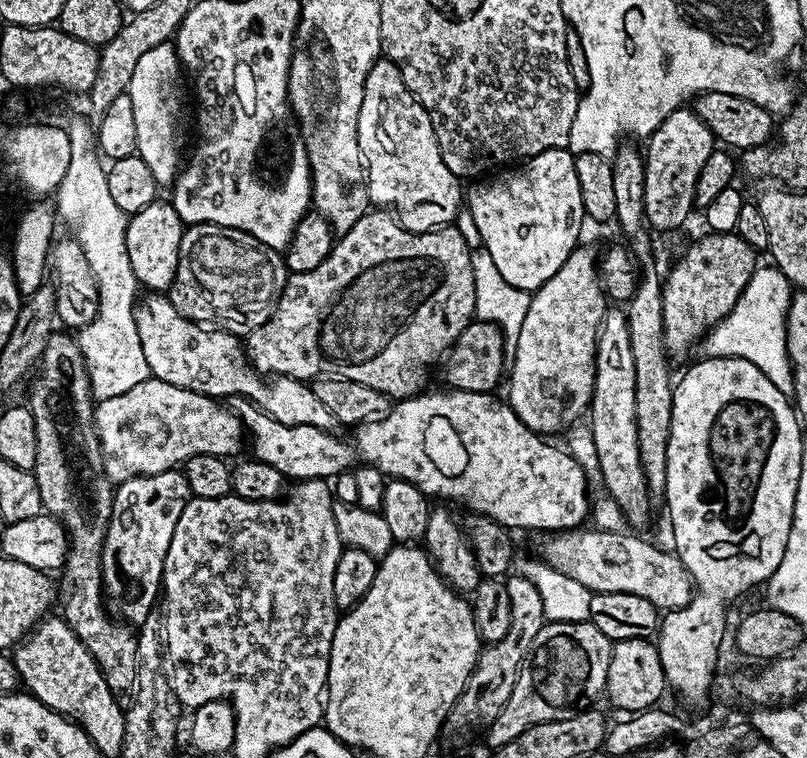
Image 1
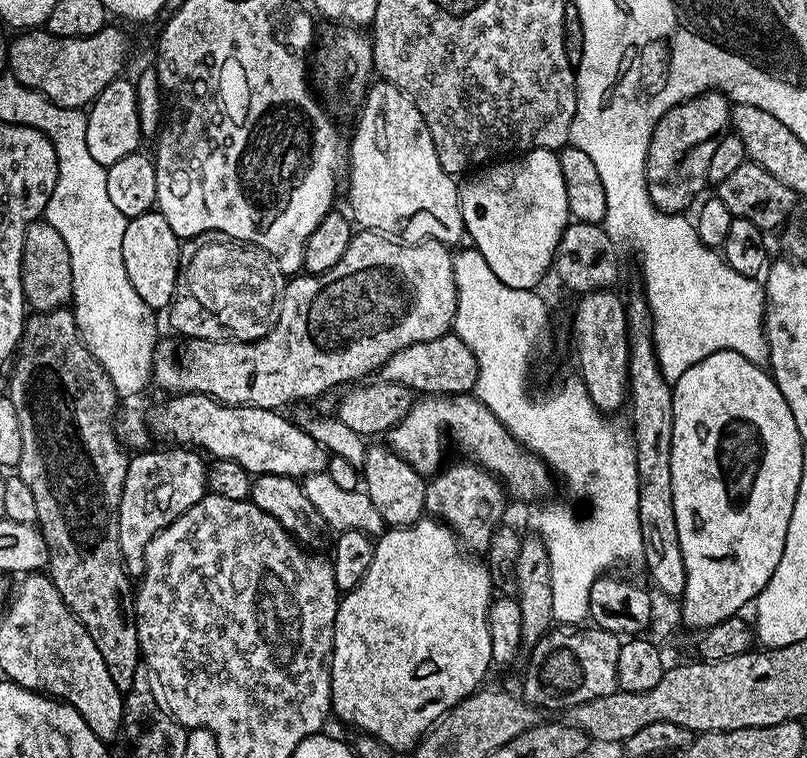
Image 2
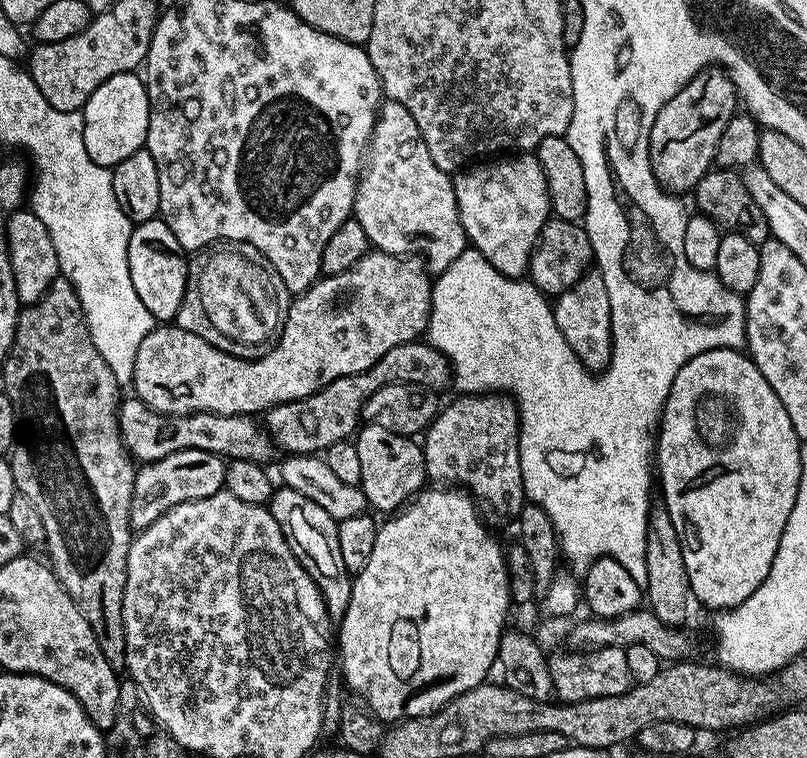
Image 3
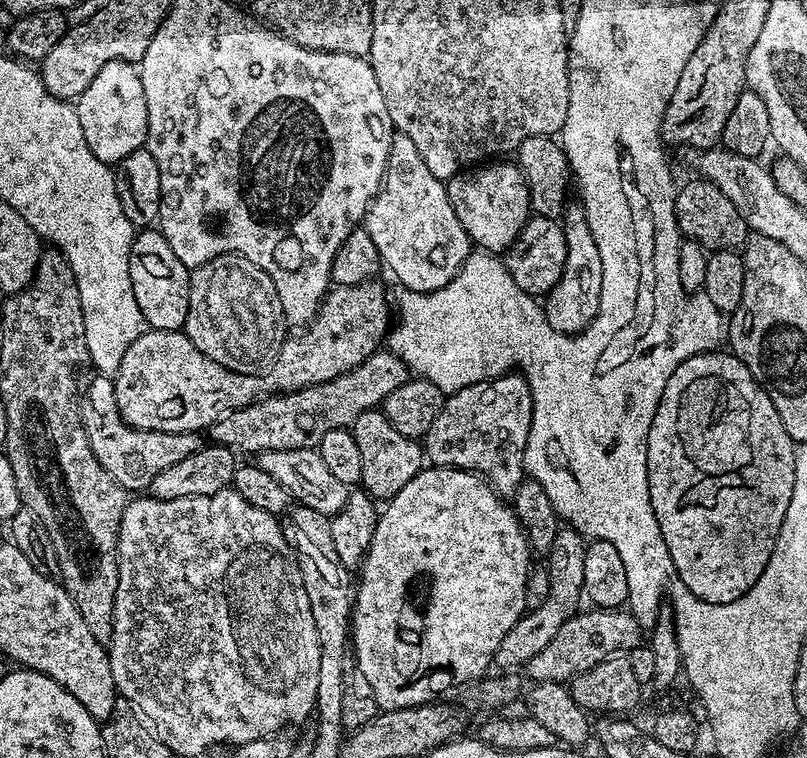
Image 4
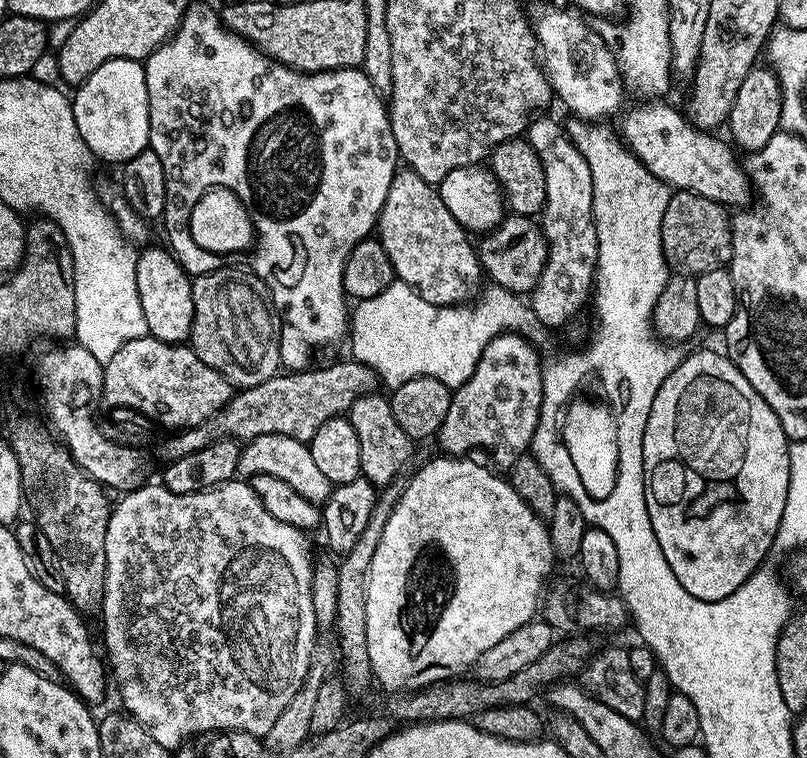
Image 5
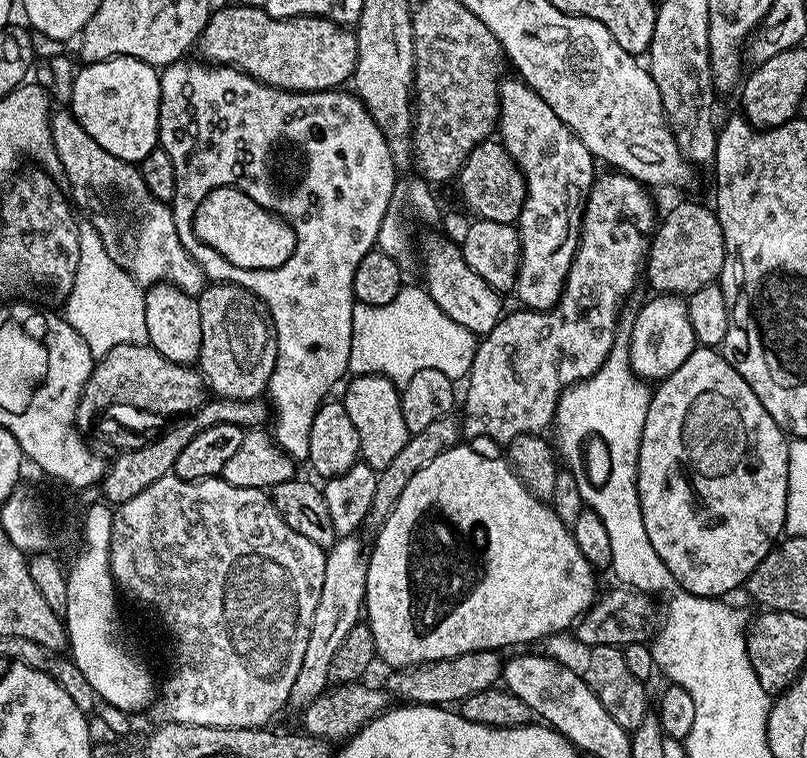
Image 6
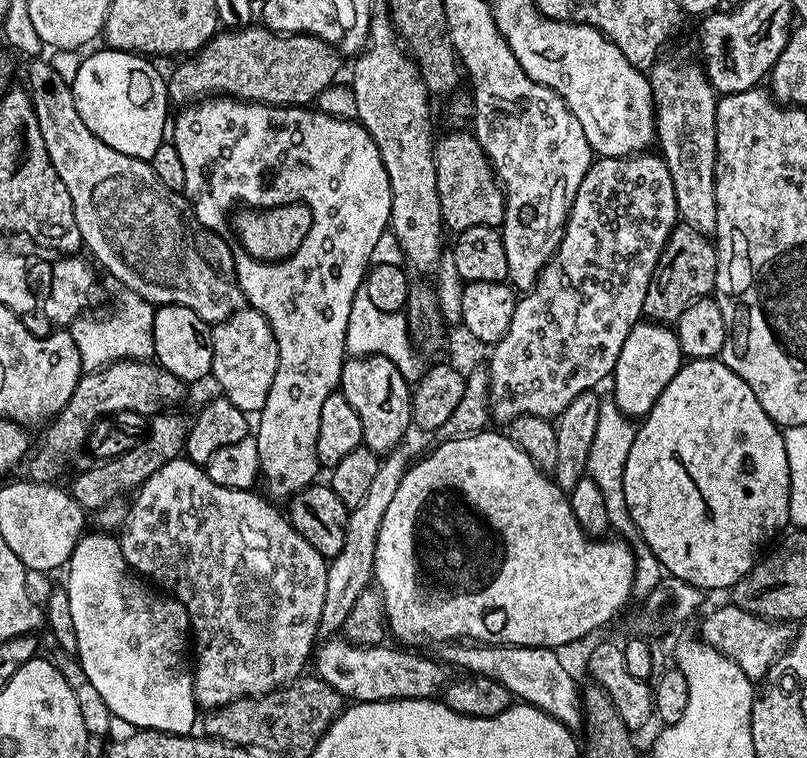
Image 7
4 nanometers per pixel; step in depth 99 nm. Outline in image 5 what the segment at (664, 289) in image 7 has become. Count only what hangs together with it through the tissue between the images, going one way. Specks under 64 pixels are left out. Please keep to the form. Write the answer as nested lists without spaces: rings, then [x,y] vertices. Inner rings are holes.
[[[679,190],[673,191],[666,202],[666,214],[662,214],[662,248],[664,250],[664,257],[668,259],[669,265],[675,266],[681,273],[699,274],[706,270],[725,267],[732,258],[732,216],[730,215],[729,209],[725,205],[714,202],[710,198],[702,198],[702,194],[682,192]]]

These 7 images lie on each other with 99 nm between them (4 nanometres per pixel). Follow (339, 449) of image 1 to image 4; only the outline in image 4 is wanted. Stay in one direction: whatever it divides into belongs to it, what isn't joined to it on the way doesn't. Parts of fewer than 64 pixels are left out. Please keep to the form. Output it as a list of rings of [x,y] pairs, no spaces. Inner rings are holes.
[[[93,375],[88,384],[88,393],[83,393],[79,405],[80,418],[88,431],[90,446],[102,462],[102,466],[129,493],[140,494],[151,489],[154,478],[166,470],[166,466],[174,466],[174,462],[182,462],[182,458],[190,458],[202,447],[202,436],[199,432],[155,432],[149,428],[143,430],[125,424],[116,409],[116,385],[109,377]]]

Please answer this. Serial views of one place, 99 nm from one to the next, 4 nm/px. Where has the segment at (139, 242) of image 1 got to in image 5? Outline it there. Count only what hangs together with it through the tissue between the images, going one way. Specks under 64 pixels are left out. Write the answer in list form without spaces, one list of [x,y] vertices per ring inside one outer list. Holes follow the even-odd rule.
[[[164,246],[148,248],[137,255],[136,277],[138,302],[142,302],[142,314],[146,314],[148,335],[171,344],[185,343],[191,337],[194,318],[193,277],[185,272],[179,260]]]

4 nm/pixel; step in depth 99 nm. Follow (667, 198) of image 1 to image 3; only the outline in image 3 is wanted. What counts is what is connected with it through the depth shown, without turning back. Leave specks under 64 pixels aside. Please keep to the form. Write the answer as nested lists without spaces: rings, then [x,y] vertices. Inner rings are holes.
[[[715,66],[704,68],[662,110],[658,110],[658,118],[654,118],[654,126],[650,126],[648,139],[648,157],[654,170],[654,178],[660,187],[673,194],[691,193],[698,181],[713,167],[718,138],[722,138],[722,130],[726,130],[726,122],[737,115],[738,97],[736,88],[727,72]]]

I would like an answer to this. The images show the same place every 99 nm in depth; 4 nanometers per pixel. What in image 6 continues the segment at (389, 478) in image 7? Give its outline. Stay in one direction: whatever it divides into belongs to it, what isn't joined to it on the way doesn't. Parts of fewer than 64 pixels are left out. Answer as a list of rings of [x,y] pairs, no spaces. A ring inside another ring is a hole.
[[[359,535],[341,536],[333,548],[326,552],[326,575],[322,577],[322,594],[318,597],[318,607],[314,609],[314,622],[310,622],[310,642],[306,642],[306,654],[302,666],[298,669],[298,678],[294,678],[294,687],[290,690],[289,705],[303,710],[314,698],[318,698],[330,687],[330,662],[334,662],[334,653],[354,626],[361,623],[365,611],[366,574],[368,556],[366,544]]]

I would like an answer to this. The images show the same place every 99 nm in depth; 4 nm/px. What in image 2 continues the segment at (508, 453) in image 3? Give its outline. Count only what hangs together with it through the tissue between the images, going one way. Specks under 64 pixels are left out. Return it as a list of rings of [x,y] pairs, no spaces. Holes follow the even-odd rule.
[[[475,462],[464,463],[468,464],[449,463],[427,481],[424,510],[429,517],[447,524],[467,551],[484,554],[495,532],[505,523],[504,511],[508,508],[510,497],[494,473]]]

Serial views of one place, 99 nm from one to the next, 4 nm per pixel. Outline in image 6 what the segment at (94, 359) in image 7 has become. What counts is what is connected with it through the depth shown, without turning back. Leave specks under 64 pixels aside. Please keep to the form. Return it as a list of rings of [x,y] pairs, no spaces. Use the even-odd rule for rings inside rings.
[[[80,224],[80,257],[74,286],[68,291],[62,315],[68,325],[90,346],[93,357],[99,358],[123,344],[148,344],[146,334],[145,289],[137,284],[135,278],[126,274],[102,246],[102,238],[94,226]]]

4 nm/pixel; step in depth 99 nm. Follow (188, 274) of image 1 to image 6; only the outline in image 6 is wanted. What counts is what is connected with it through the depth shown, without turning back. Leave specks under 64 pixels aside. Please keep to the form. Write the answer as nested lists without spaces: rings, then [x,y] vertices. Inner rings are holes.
[[[227,282],[209,283],[198,299],[202,314],[202,350],[198,368],[207,387],[211,391],[213,388],[216,391],[213,393],[225,400],[255,400],[263,397],[276,361],[276,338],[268,307],[249,288]]]

